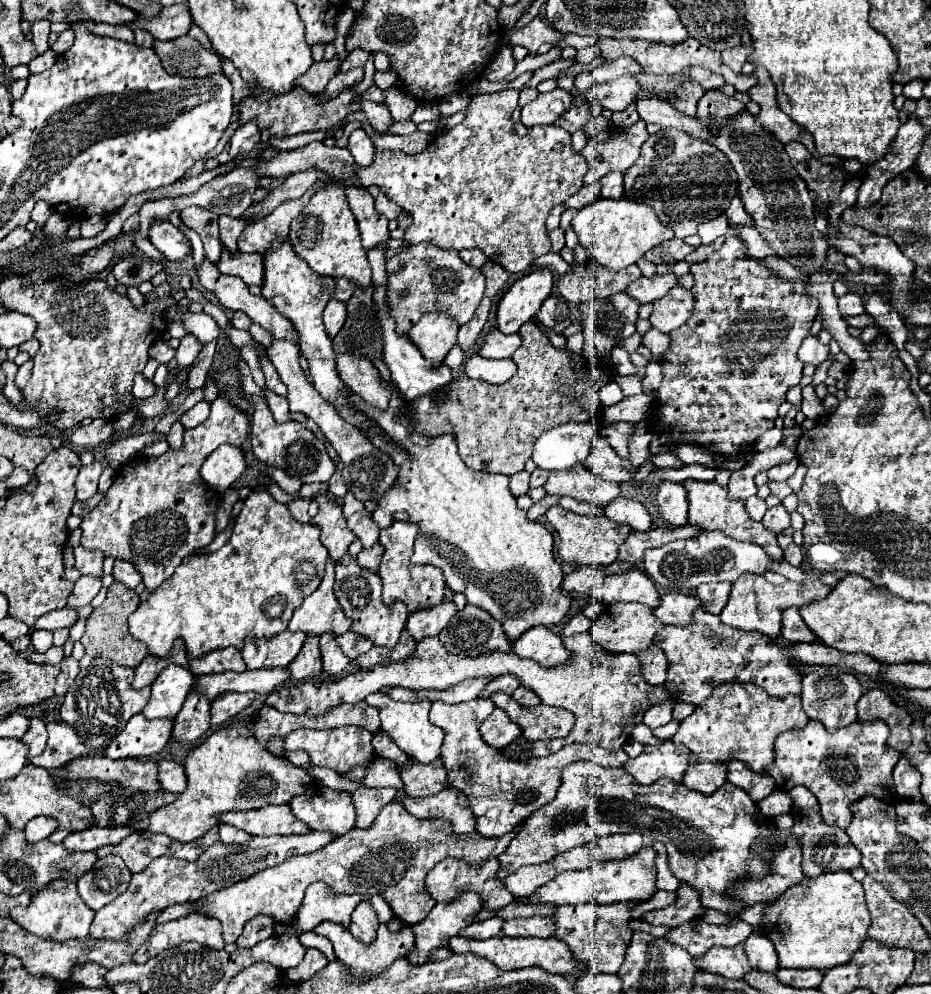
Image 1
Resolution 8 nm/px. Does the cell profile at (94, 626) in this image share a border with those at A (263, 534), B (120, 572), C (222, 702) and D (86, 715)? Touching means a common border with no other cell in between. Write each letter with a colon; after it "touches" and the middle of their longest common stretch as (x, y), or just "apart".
A: touches (130, 631)
B: touches (124, 584)
C: apart
D: touches (115, 661)

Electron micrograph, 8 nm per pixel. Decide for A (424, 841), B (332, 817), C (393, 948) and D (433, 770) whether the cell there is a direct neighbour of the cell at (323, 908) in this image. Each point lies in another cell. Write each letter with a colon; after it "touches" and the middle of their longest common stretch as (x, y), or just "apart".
A: touches (330, 888)
B: apart
C: touches (330, 921)
D: apart

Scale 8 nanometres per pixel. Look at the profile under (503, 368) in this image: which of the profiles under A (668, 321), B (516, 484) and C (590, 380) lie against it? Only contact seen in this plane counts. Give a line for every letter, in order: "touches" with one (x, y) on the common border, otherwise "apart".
A: apart
B: apart
C: touches (489, 381)

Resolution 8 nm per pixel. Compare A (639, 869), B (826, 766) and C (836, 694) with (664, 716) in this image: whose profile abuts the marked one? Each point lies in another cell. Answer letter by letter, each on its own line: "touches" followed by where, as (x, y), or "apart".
A: apart
B: apart
C: apart

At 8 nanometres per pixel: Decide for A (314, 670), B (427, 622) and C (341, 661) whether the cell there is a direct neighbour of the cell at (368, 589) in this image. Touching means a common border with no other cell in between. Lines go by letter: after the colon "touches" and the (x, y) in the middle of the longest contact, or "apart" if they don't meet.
A: apart
B: touches (406, 621)
C: apart

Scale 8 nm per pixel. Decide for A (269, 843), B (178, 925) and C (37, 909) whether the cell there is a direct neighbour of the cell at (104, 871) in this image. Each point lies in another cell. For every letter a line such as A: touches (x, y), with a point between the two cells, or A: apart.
A: touches (117, 896)
B: apart
C: touches (83, 899)

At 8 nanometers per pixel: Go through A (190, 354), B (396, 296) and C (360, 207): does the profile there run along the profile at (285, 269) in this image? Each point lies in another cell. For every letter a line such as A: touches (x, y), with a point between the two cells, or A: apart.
A: apart
B: apart
C: apart

